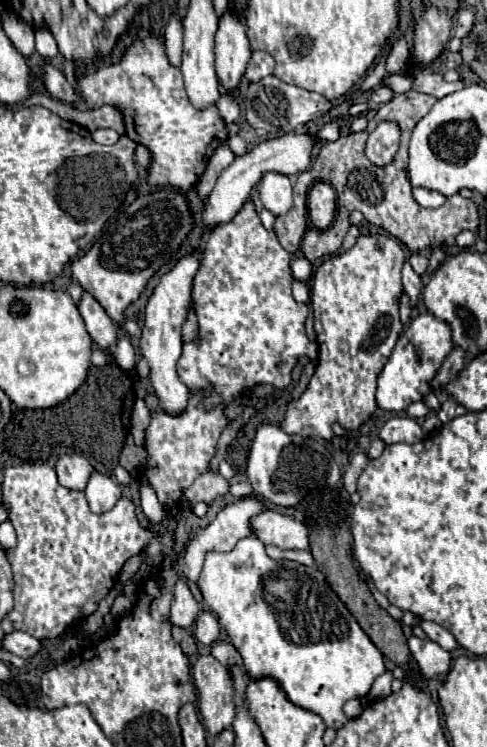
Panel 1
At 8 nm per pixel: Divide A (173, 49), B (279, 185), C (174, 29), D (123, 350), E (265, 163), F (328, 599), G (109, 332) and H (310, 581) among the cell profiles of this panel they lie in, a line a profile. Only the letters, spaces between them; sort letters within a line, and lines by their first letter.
A C
B
D
E
F H
G

